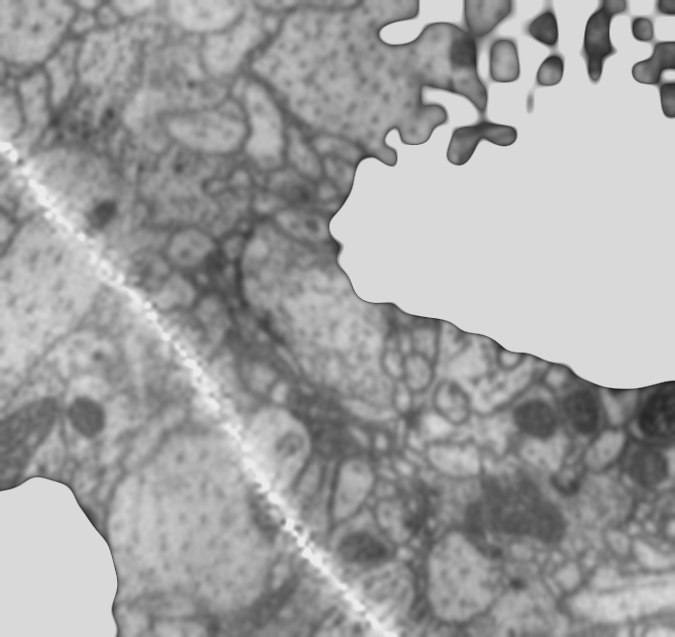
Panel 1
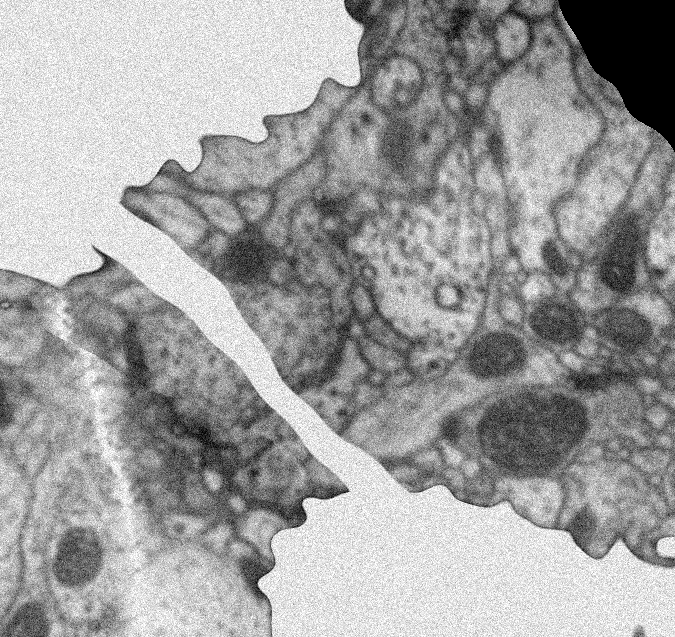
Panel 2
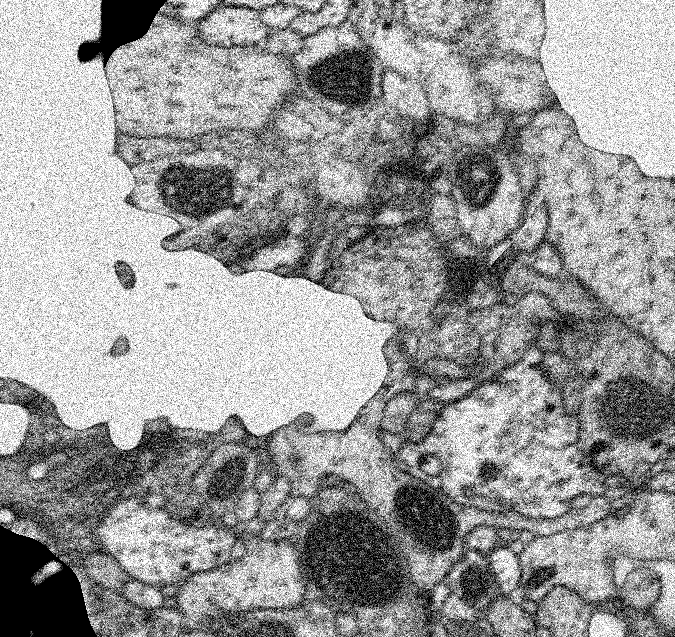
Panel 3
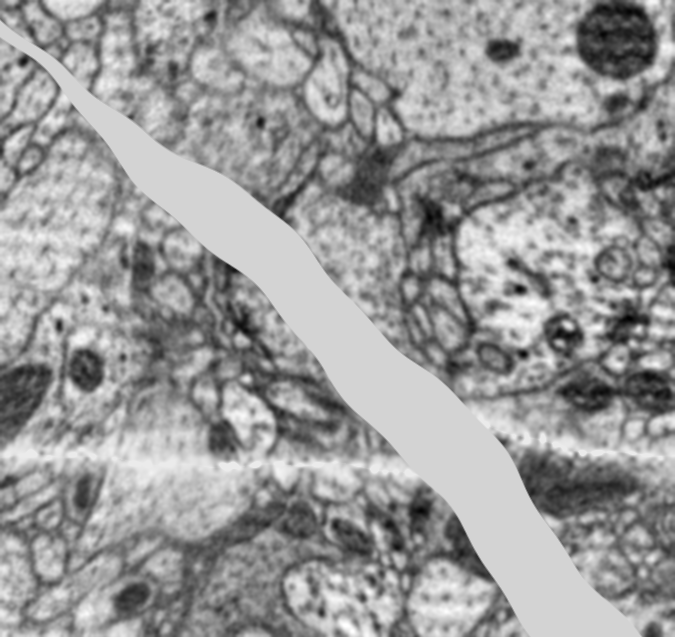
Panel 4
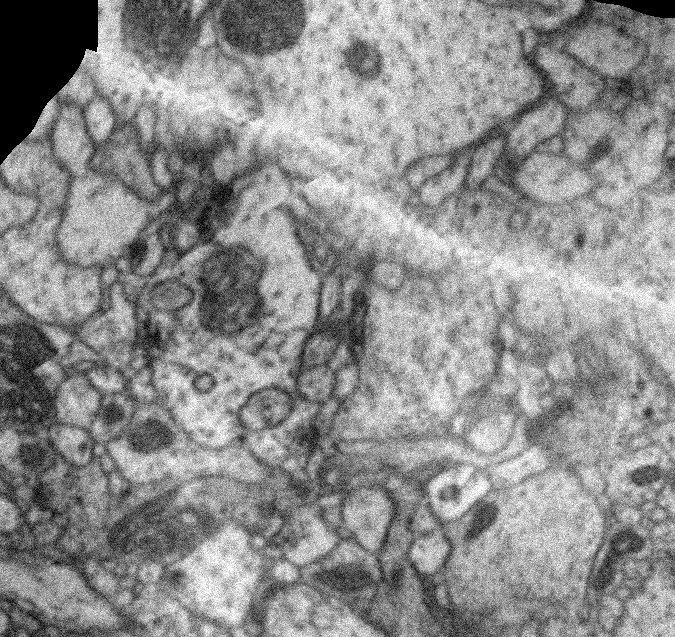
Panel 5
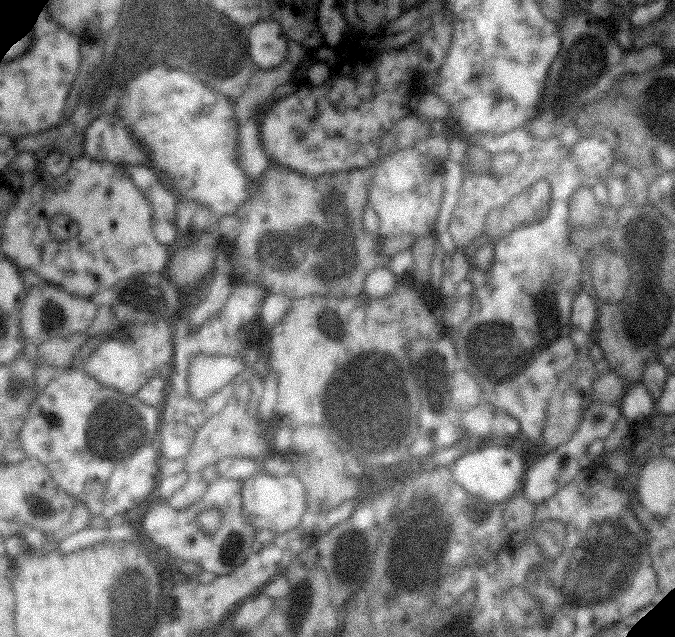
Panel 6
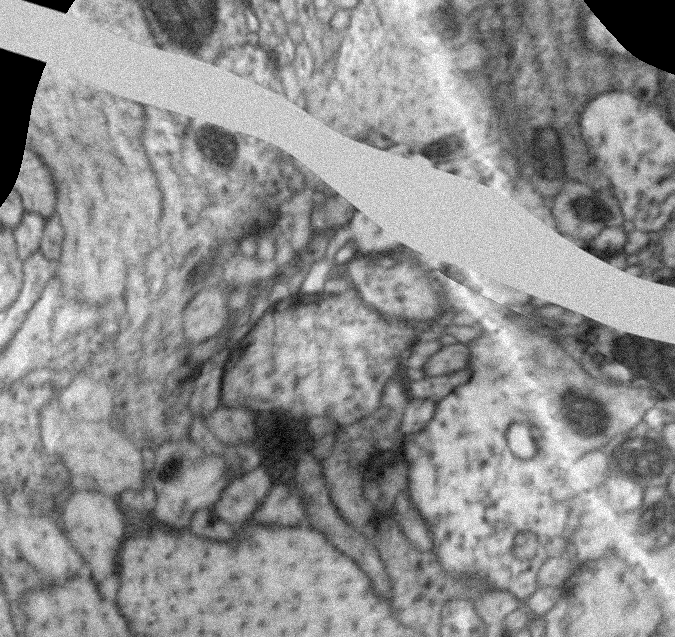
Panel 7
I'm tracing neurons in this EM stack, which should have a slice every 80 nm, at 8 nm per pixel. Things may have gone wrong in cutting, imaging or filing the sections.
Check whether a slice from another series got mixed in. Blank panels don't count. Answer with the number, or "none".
6

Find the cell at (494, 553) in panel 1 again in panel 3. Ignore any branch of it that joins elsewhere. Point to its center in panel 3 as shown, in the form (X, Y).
(262, 576)

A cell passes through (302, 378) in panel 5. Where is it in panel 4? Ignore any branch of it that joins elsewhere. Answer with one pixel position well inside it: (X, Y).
(452, 333)

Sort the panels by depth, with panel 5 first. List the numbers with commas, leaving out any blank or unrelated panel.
5, 1, 4, 7, 2, 3

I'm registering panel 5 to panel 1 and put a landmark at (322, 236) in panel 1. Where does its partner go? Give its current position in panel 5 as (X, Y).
(429, 257)

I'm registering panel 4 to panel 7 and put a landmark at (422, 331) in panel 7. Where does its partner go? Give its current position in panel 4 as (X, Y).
(409, 349)

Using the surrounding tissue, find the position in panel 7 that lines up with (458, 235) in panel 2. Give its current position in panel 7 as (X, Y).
(531, 511)

